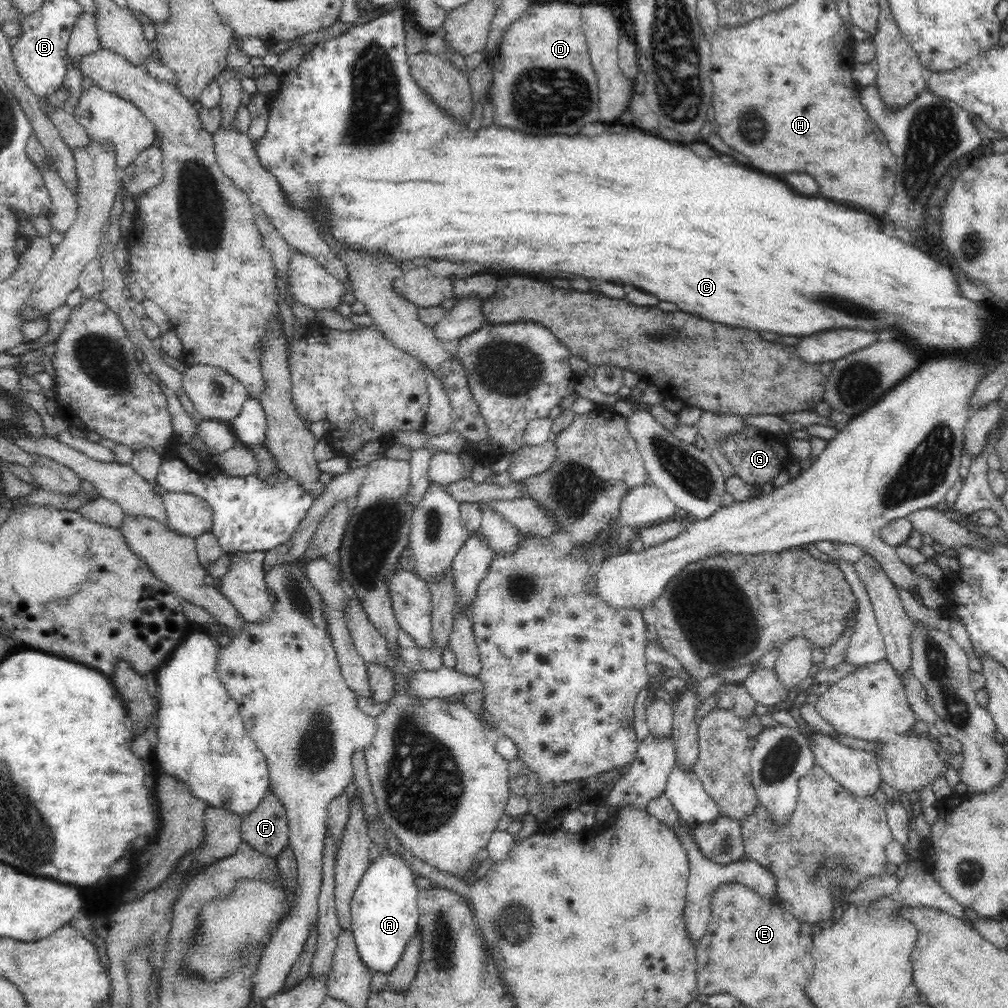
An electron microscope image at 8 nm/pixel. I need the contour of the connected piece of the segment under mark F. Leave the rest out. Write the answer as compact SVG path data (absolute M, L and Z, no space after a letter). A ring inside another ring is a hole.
M271 787L250 814L243 817L242 840L254 850L277 857L289 846L289 818Z

